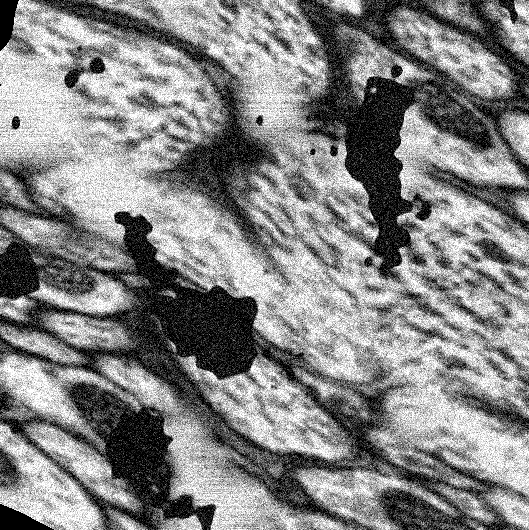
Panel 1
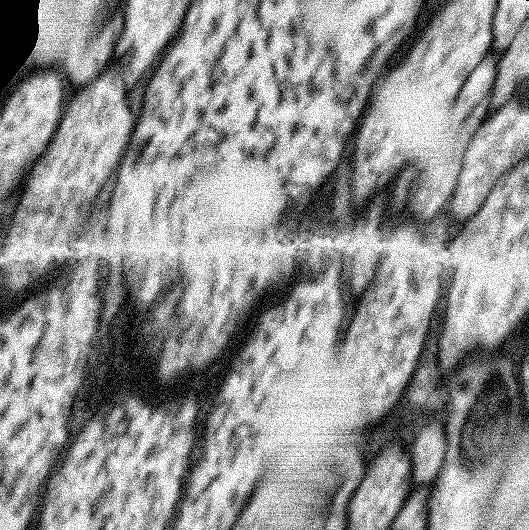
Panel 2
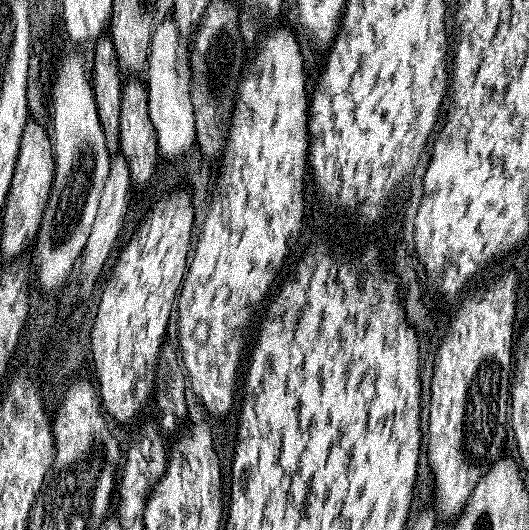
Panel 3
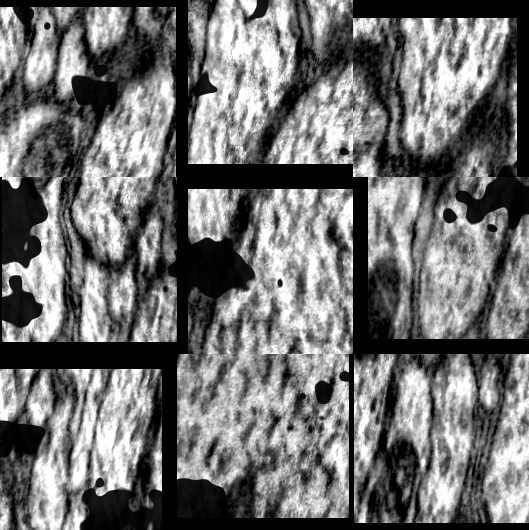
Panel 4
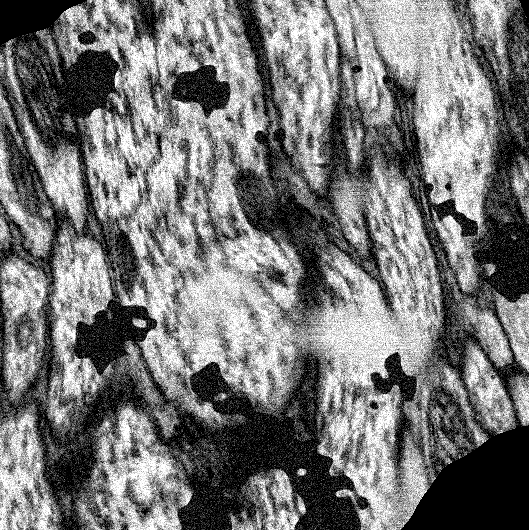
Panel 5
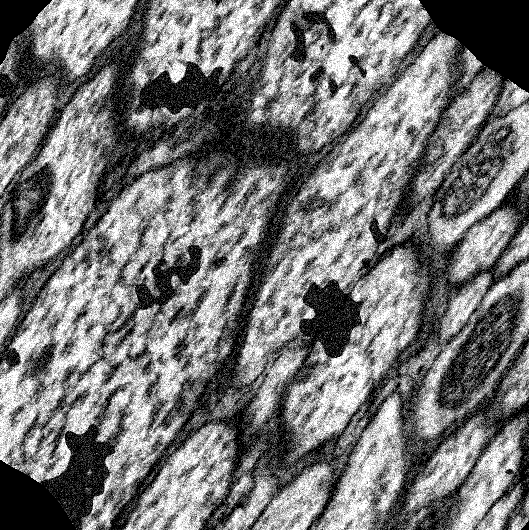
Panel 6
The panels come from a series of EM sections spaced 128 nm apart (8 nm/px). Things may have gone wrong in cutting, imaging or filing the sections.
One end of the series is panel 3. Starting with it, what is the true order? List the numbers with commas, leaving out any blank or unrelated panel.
3, 1, 6, 2, 5, 4

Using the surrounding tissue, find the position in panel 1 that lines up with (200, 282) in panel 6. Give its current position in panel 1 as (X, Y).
(309, 254)

